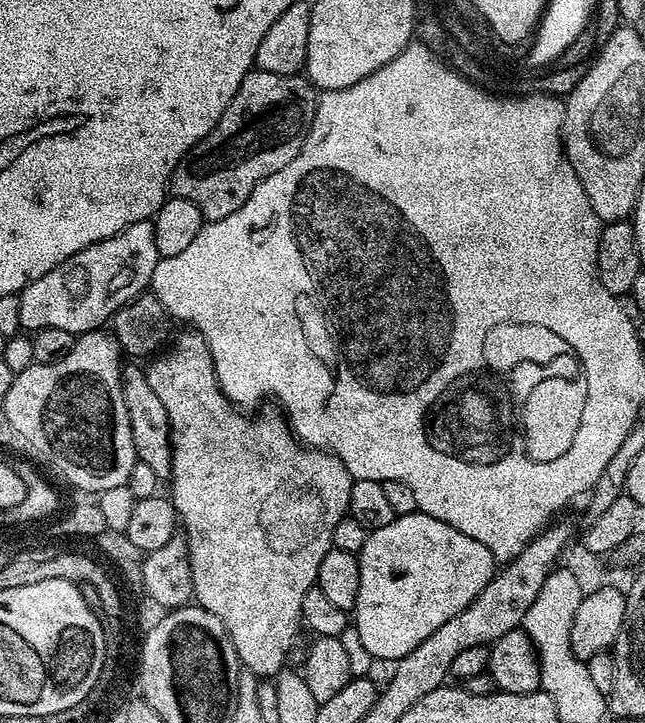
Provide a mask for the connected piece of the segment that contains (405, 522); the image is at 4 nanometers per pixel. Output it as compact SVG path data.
M419 510L397 516L390 526L382 526L369 532L366 546L359 552L360 585L358 586L358 602L354 609L354 632L360 644L376 660L401 660L414 646L418 646L425 638L430 638L442 622L450 622L454 614L462 614L478 594L492 581L498 571L498 562L482 546L482 542L474 542L470 534L442 522L438 518L428 516Z

